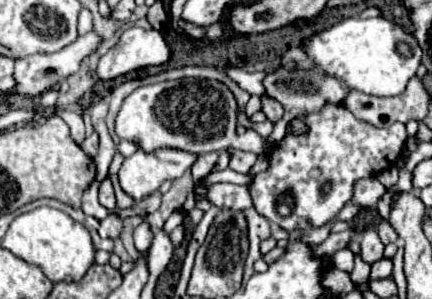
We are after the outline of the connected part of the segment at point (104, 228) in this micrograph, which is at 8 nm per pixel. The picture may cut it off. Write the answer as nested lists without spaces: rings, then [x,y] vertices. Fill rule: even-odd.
[[[110,213],[108,217],[104,217],[104,219],[100,221],[98,233],[100,233],[100,237],[116,239],[116,237],[122,233],[122,219],[120,219],[116,213]]]

